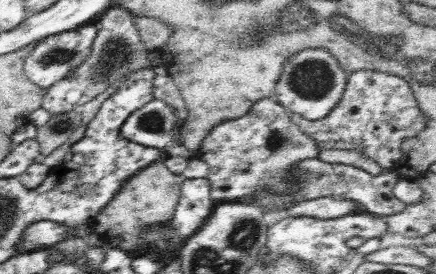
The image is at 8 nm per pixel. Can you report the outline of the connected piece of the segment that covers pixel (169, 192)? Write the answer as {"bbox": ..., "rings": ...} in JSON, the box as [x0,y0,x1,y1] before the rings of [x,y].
{"bbox":[91,161,185,257],"rings":[[[161,161],[152,162],[131,176],[112,198],[112,201],[92,219],[91,223],[95,233],[106,241],[113,241],[120,237],[122,242],[116,248],[133,257],[142,253],[143,246],[148,245],[143,245],[141,242],[139,238],[141,233],[147,226],[168,225],[173,220],[175,208],[178,207],[181,186],[185,180],[183,174],[172,173]]]}

